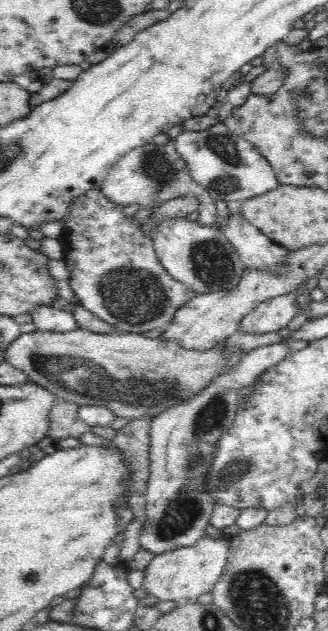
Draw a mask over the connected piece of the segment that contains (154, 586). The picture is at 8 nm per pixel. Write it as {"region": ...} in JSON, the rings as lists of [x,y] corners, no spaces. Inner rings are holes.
{"region":[[[205,535],[194,546],[177,548],[163,554],[156,554],[155,558],[144,570],[144,581],[141,588],[147,595],[155,595],[160,601],[177,599],[194,599],[212,591],[224,572],[227,558],[229,558],[229,537],[219,539]]]}

